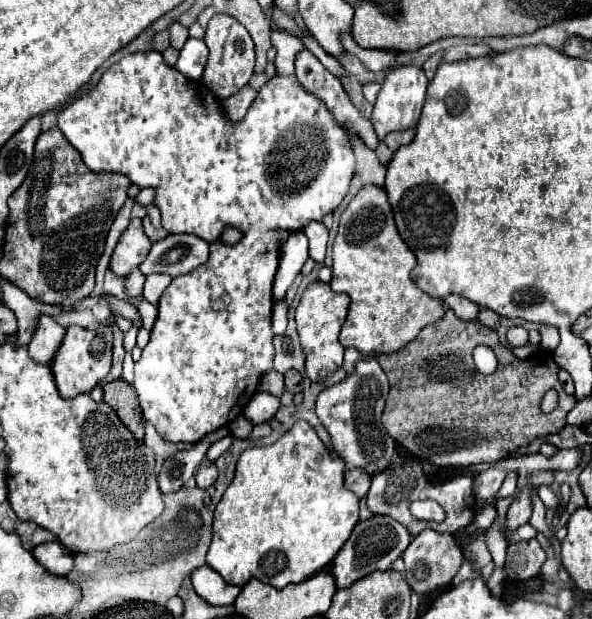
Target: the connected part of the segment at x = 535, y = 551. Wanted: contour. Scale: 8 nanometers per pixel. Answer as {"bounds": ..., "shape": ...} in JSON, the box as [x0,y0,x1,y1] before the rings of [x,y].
{"bounds":[507,539,545,579],"shape":[[[537,539],[517,541],[507,547],[507,575],[509,579],[531,579],[539,573],[541,565],[545,563],[545,551]]]}

